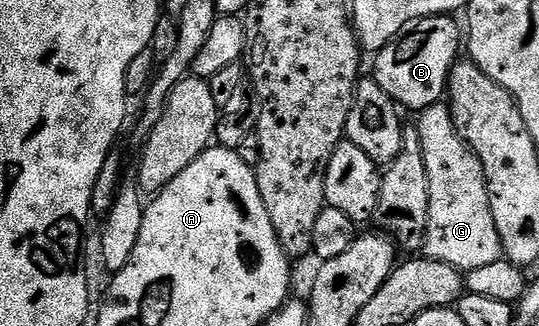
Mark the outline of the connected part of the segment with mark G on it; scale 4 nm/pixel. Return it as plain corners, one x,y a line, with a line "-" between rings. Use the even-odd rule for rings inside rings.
446,103
423,109
417,120
421,150
425,154
425,174
429,174
429,214
422,255
445,262
464,274
477,270
477,266
497,262
503,256
503,247
493,222
493,210
489,210
487,179
481,162
455,129

